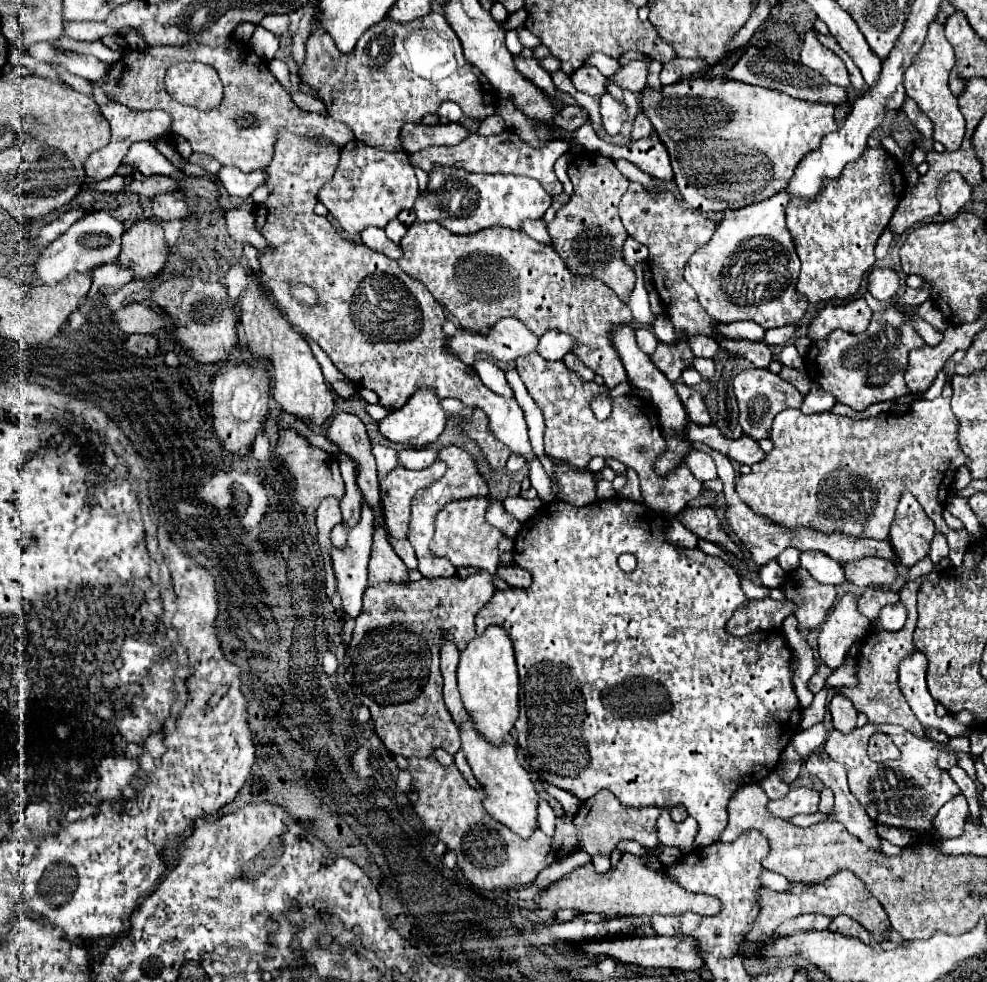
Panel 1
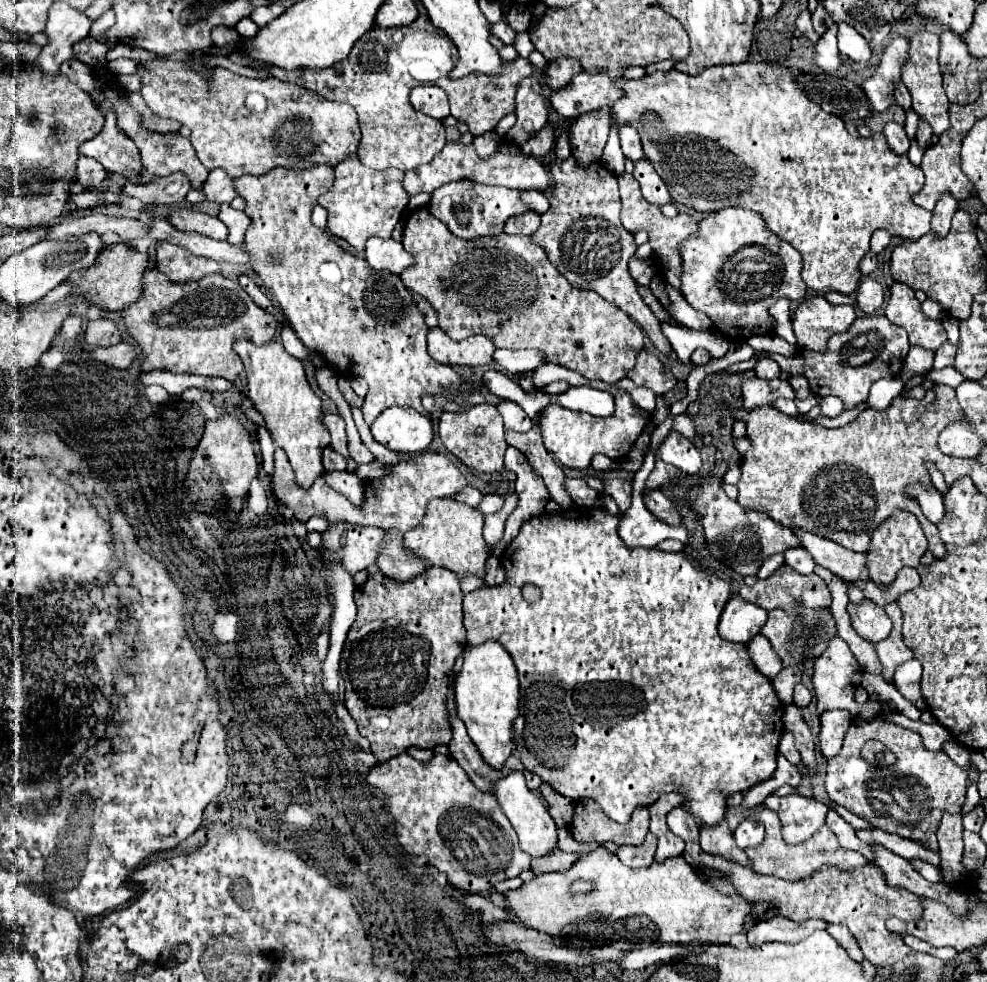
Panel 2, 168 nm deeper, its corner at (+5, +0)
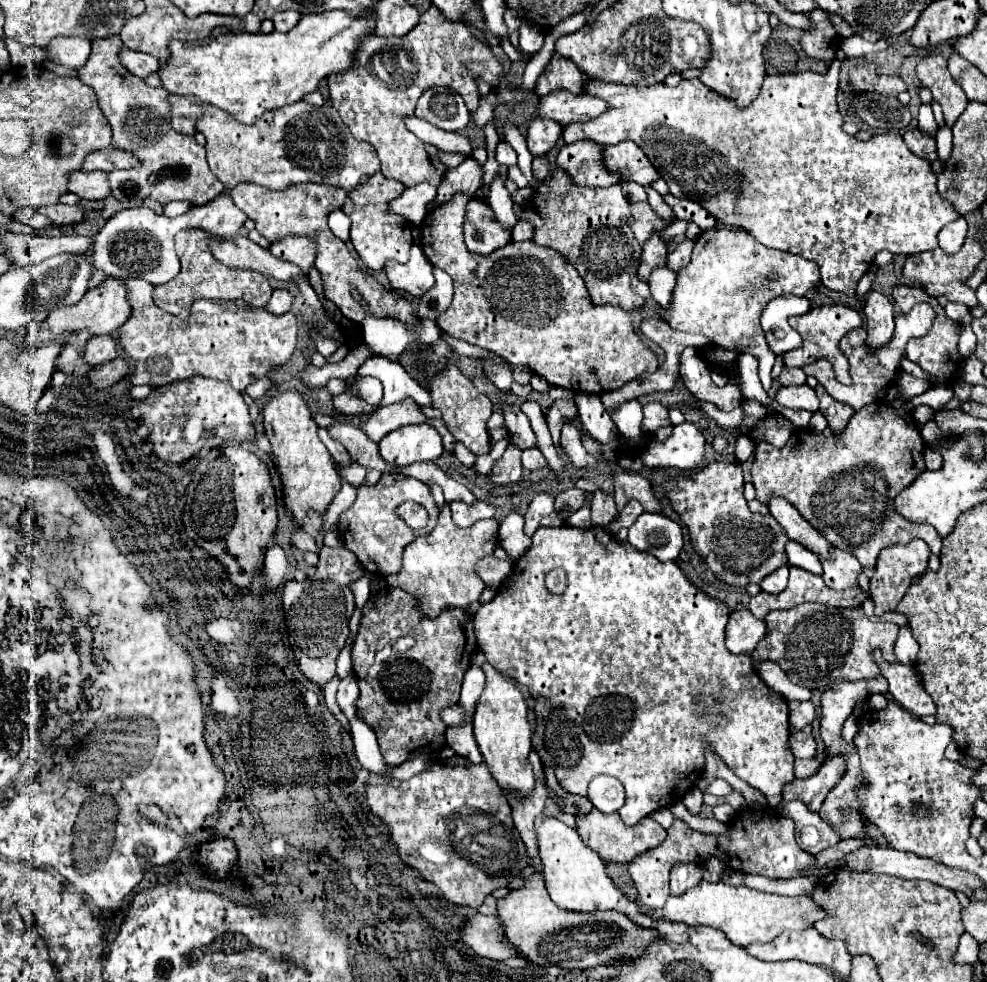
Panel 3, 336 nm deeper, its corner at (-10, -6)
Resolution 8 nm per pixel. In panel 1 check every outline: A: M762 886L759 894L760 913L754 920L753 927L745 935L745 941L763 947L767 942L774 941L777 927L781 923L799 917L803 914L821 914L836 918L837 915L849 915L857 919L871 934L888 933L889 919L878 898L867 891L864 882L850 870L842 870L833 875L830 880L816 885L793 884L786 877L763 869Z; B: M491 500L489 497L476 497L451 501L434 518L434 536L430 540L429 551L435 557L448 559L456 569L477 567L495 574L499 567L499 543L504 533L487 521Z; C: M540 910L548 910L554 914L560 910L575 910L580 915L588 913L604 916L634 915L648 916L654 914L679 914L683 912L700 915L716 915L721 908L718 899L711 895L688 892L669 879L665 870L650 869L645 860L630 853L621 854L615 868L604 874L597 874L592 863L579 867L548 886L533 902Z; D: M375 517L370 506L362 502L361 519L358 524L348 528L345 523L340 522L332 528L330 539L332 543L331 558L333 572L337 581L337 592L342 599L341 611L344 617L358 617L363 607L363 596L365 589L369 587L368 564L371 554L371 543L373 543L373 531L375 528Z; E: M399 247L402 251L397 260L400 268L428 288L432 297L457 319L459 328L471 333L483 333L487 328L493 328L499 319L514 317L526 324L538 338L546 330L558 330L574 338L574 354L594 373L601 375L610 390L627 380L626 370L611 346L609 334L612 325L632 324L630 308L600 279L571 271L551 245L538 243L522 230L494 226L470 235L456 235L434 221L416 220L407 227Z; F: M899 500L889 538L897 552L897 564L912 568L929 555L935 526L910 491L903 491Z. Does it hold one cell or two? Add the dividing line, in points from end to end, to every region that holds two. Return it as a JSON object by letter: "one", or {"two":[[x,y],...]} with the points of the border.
{"A":{"two":[[793,885],[785,891],[763,887]]},"B":"one","C":"one","D":{"two":[[349,528],[348,543],[345,547],[338,549],[332,546]]},"E":"one","F":"one"}

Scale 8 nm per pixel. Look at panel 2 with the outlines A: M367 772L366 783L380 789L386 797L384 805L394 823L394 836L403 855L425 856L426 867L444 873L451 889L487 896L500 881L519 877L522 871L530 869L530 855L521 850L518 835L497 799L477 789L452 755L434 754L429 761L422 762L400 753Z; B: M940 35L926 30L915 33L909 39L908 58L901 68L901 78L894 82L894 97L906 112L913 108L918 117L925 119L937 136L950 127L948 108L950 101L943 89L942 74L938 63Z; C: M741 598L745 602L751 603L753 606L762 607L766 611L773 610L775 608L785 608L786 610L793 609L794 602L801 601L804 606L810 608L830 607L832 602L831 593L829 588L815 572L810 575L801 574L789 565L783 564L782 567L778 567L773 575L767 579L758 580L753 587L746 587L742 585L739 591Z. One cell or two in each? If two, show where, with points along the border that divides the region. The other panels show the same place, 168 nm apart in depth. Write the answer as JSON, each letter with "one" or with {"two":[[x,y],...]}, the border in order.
{"A":"one","B":{"two":[[900,79],[911,97],[912,107]]},"C":"one"}

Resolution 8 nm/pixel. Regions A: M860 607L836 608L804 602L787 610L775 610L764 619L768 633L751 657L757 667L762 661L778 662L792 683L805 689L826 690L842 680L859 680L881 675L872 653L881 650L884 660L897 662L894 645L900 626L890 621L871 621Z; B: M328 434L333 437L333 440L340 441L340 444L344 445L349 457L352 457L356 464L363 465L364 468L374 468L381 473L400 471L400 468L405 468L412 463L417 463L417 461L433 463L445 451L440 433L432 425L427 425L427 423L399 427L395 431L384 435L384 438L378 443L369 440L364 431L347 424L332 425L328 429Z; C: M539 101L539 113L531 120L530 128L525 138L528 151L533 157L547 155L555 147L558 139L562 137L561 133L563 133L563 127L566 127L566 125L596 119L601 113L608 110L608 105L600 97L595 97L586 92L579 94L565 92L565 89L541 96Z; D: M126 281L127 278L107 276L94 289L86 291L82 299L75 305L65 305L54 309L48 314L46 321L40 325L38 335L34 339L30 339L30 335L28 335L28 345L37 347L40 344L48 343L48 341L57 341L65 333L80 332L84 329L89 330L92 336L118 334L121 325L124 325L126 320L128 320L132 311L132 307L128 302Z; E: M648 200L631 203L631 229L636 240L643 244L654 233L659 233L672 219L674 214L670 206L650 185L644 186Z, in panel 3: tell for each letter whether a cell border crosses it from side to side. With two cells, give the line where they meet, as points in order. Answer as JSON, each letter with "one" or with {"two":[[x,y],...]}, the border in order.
{"A":"one","B":{"two":[[378,443],[379,454],[386,461],[401,467]]},"C":{"two":[[538,115],[557,120],[563,126]]},"D":"one","E":{"two":[[647,201],[656,213],[667,223]]}}

